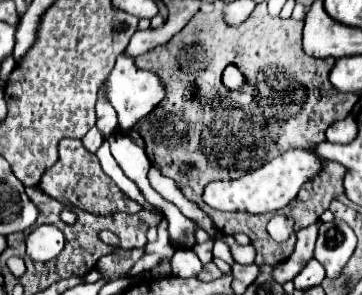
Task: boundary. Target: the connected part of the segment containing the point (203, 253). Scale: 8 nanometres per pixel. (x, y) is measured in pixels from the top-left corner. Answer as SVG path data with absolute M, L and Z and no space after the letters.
M210 236L210 240L208 242L202 244L196 244L192 247L192 250L197 254L202 264L207 264L213 260L213 245L216 238L212 238Z

